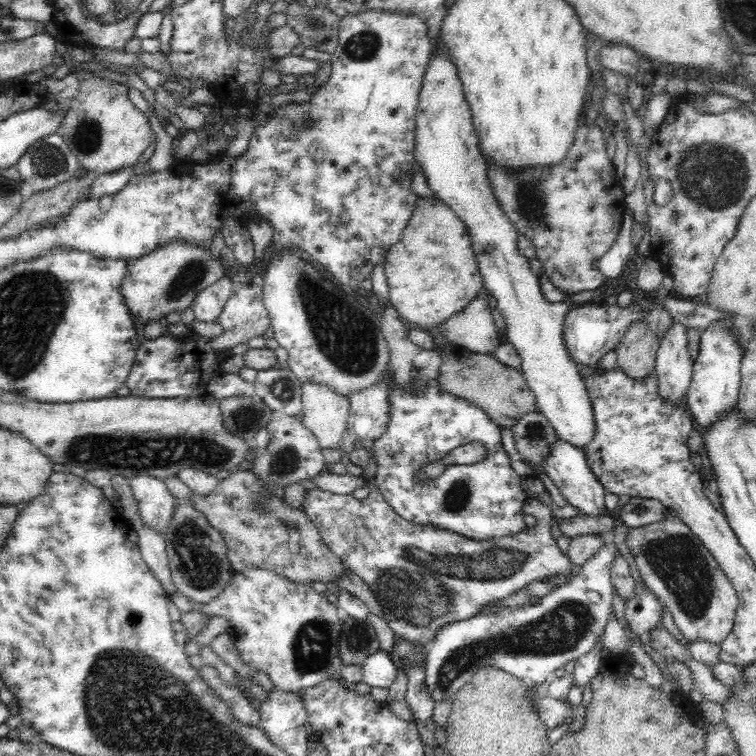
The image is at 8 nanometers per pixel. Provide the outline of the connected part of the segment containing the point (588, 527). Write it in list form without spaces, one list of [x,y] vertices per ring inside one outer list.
[[[578,514],[566,520],[560,519],[558,523],[559,533],[568,539],[580,535],[607,535],[606,540],[610,541],[615,532],[615,524],[611,516],[585,516]]]

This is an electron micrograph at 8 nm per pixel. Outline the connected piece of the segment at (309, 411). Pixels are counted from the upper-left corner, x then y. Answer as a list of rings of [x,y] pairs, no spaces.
[[[304,383],[302,388],[302,423],[318,439],[320,450],[340,449],[346,430],[349,400],[334,395],[324,385]]]

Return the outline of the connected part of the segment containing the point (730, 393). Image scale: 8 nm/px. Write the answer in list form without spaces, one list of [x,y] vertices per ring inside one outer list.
[[[720,321],[710,323],[699,340],[699,352],[693,360],[692,380],[686,400],[686,409],[706,430],[727,417],[734,407],[738,408],[742,359],[742,349],[734,339],[732,329],[726,329]]]

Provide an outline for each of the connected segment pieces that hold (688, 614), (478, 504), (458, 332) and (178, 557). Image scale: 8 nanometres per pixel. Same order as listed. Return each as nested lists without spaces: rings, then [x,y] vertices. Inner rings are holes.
[[[679,519],[662,520],[640,528],[632,528],[626,536],[626,545],[634,555],[636,565],[647,588],[672,613],[672,619],[685,643],[690,646],[696,641],[721,645],[732,632],[739,598],[733,584],[720,569],[712,554],[702,545],[686,524]]]
[[[430,381],[427,384],[427,391],[417,395],[412,395],[412,391],[404,389],[391,389],[391,393],[388,394],[386,418],[388,418],[386,432],[378,440],[372,441],[374,458],[378,463],[375,482],[384,501],[398,514],[398,517],[411,524],[440,528],[474,541],[514,536],[527,529],[525,514],[522,512],[523,504],[527,500],[521,488],[523,478],[514,472],[510,465],[511,460],[502,449],[500,428],[481,408],[466,402],[462,397],[446,392],[438,381]],[[474,442],[485,446],[487,455],[484,460],[469,465],[450,464],[436,479],[420,481],[417,472],[422,467],[434,461],[441,461],[459,446]]]
[[[484,292],[480,293],[465,311],[451,316],[450,320],[443,324],[443,333],[454,345],[460,345],[473,353],[493,356],[502,344],[498,331]]]
[[[177,478],[165,480],[165,486],[175,499],[176,508],[165,531],[165,550],[170,562],[172,580],[177,591],[196,602],[207,603],[218,596],[232,580],[234,570],[229,560],[229,549],[222,534],[214,529],[202,513],[194,508],[193,493]]]

